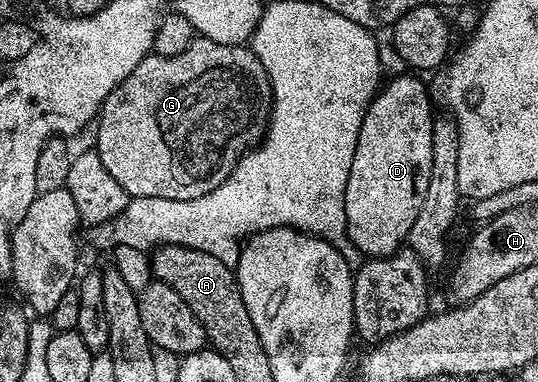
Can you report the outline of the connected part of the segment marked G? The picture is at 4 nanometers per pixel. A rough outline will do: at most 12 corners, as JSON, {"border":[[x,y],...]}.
{"border":[[244,45],[147,55],[94,150],[131,198],[218,189],[268,129]]}

